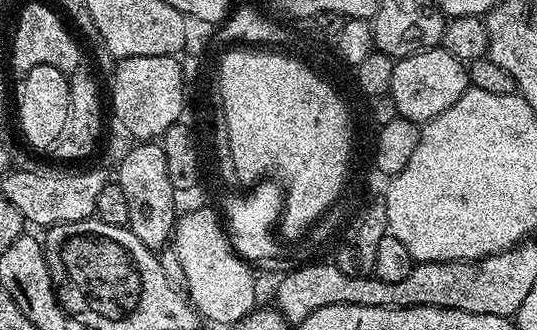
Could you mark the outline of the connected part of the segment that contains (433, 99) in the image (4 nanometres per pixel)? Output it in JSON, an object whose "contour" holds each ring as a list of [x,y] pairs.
{"contour":[[[442,46],[430,47],[428,51],[418,51],[416,55],[410,55],[398,60],[393,69],[393,81],[391,82],[390,95],[397,105],[399,115],[404,119],[411,119],[420,125],[426,125],[436,119],[441,113],[445,113],[461,96],[469,90],[468,68],[453,53],[444,51]]]}

